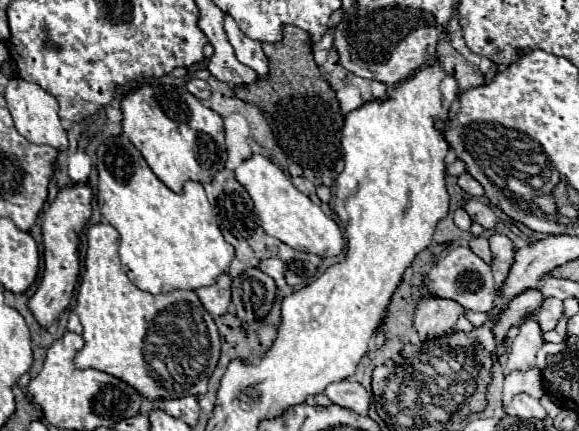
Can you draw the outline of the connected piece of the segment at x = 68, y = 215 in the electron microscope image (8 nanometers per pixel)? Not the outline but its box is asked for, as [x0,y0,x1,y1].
[28,184,92,328]

